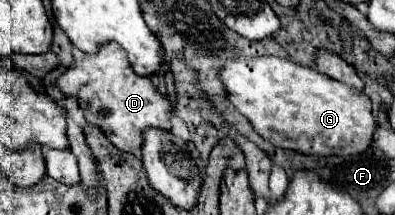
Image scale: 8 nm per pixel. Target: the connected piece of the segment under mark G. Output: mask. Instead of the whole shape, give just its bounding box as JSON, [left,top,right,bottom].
[218,56,376,156]

